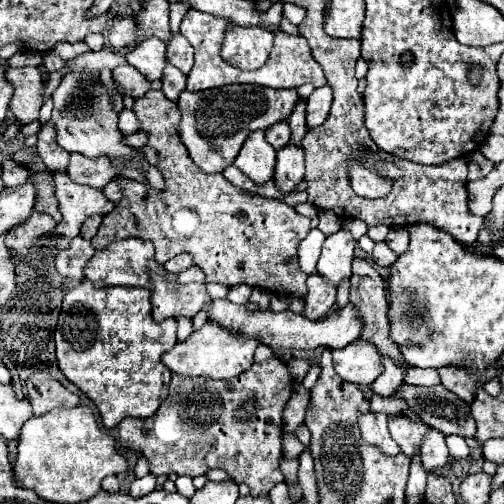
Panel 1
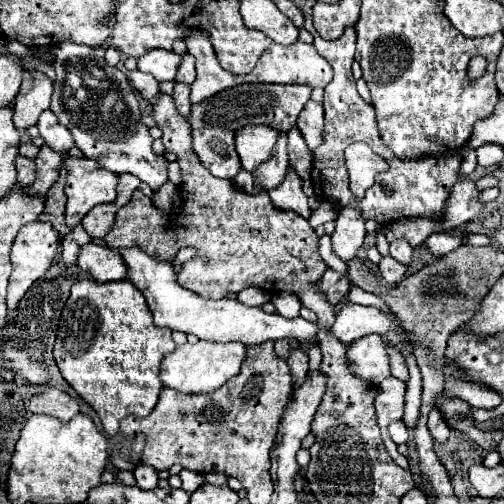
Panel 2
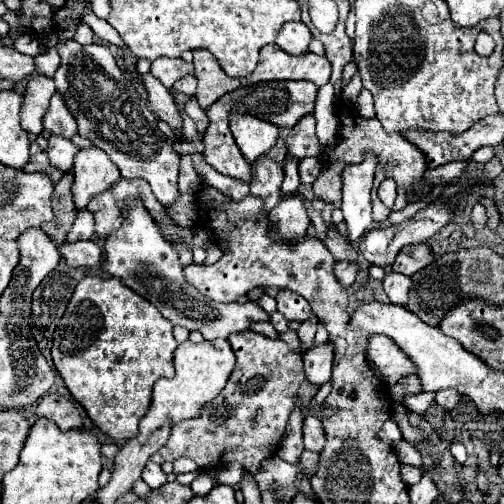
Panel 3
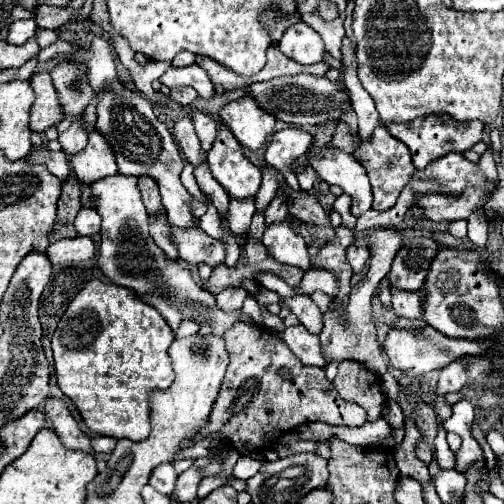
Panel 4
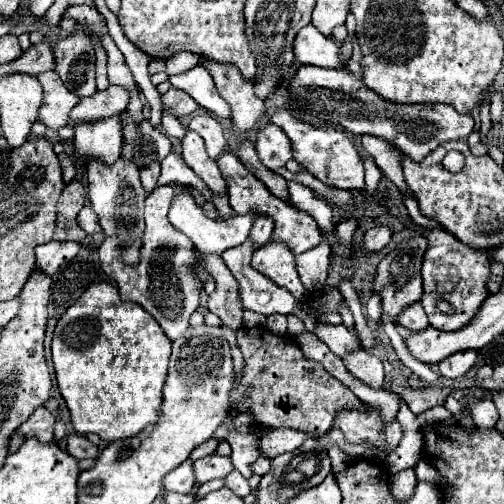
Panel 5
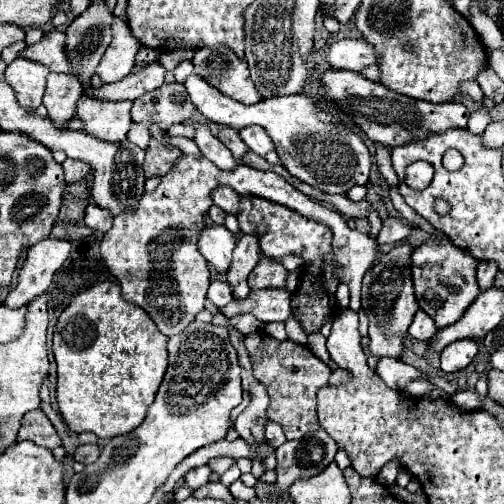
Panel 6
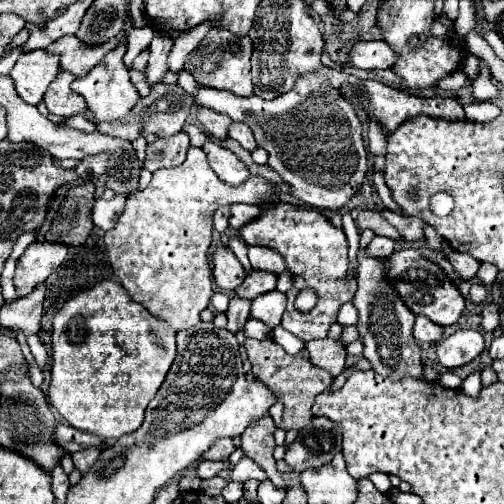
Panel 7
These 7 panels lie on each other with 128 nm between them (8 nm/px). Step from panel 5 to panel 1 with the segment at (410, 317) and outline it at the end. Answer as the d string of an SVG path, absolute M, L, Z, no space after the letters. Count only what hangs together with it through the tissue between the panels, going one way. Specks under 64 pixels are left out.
M376 242L374 244L374 250L372 250L372 262L376 266L382 266L382 268L388 268L398 256L388 248L386 242Z

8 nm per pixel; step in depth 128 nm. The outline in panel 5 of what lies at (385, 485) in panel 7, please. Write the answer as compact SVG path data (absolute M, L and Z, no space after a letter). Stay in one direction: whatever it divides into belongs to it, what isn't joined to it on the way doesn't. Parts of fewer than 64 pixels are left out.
M396 394L400 400L400 410L398 410L398 422L404 428L404 438L400 442L400 446L386 458L386 466L390 470L390 474L396 474L404 468L412 468L416 466L416 462L420 460L420 450L424 446L424 440L420 436L420 428L416 424L416 416L410 412L406 400Z

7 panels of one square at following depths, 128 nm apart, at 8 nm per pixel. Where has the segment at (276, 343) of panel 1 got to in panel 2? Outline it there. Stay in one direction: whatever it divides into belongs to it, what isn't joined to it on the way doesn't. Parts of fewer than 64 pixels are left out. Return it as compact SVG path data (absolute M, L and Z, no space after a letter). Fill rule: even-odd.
M132 246L128 250L122 250L122 258L128 266L128 278L134 282L134 286L148 298L148 308L154 316L156 326L166 326L170 330L180 330L186 334L196 334L204 340L216 340L216 342L242 342L246 346L264 344L268 340L276 342L282 338L296 340L300 346L314 344L320 332L318 324L312 324L304 318L284 318L280 314L268 314L262 308L244 306L238 300L230 298L202 298L196 292L190 292L182 288L176 282L176 274L170 262L158 262L156 258L148 258L144 250L138 246ZM344 302L342 308L336 312L334 324L326 332L336 336L342 344L350 344L368 334L380 334L380 336L384 334L384 338L388 338L390 344L394 348L398 348L400 352L404 352L404 350L412 352L412 348L414 348L412 340L408 336L404 340L400 340L400 336L396 336L390 318L374 306L360 306L360 304Z

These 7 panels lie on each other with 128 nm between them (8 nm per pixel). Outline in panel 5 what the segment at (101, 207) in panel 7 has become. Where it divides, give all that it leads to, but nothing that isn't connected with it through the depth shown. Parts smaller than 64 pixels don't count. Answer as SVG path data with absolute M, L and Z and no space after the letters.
M84 206L78 214L78 226L86 232L86 234L94 234L94 232L100 232L100 224L98 224L98 216L92 212L90 206Z

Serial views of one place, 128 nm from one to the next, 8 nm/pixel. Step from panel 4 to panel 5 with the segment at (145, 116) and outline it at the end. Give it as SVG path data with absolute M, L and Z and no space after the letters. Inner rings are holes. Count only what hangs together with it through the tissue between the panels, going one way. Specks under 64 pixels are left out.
M128 110L122 112L124 120L124 144L122 158L136 162L138 168L148 166L150 162L162 162L172 152L170 138L154 128L148 118L136 122ZM176 184L174 190L176 190L176 194L174 194L172 204L170 204L168 220L170 220L170 224L172 224L176 230L180 230L182 234L186 234L186 236L194 242L196 250L200 250L202 254L222 254L224 248L240 246L240 244L248 238L250 228L252 228L252 224L254 224L254 220L256 220L256 216L258 216L256 212L246 212L246 214L242 214L242 216L232 216L232 218L228 218L226 222L216 222L216 220L206 218L206 216L202 214L200 206L194 202L192 192L188 192L188 190L186 190L184 186L180 186L180 184Z

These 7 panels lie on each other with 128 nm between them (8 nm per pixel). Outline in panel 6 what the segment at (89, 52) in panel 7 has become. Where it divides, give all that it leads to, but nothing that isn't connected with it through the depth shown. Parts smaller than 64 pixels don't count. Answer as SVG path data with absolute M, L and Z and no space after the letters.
M60 30L46 32L40 42L22 50L18 54L18 58L44 64L50 68L50 72L68 72L68 74L72 72L68 68L66 56L64 56L64 32L60 32Z

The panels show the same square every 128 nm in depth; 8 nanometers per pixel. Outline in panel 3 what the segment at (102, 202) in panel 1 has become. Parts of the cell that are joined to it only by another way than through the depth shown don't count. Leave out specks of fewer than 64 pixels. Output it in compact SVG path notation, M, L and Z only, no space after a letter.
M84 148L74 158L74 184L72 184L72 198L77 210L84 210L88 202L96 196L106 192L114 182L120 180L120 170L100 148Z

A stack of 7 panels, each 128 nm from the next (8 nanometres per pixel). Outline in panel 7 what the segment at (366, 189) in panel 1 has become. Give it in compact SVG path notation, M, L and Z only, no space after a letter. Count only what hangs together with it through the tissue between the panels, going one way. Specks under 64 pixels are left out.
M306 76L298 80L298 84L288 94L280 94L274 100L262 100L258 96L240 98L226 90L216 90L208 86L198 86L194 92L194 100L198 106L212 108L214 112L230 116L234 122L244 122L252 128L256 142L270 154L268 164L292 186L294 196L314 208L330 208L338 210L344 206L354 192L362 186L366 170L368 170L368 154L362 140L362 124L354 112L350 100L342 98L338 88L330 86L320 76Z

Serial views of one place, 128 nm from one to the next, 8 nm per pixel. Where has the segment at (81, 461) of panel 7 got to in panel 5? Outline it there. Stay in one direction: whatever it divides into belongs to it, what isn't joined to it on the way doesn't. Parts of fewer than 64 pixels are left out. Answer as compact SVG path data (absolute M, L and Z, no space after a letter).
M70 434L66 438L66 450L76 456L78 460L82 458L96 458L98 456L98 448L86 440L86 436L82 434Z

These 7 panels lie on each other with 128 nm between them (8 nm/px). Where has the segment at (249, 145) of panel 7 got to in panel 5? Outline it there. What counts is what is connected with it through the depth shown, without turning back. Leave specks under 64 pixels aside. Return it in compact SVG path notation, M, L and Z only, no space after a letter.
M264 124L256 134L256 150L262 164L270 170L284 168L294 158L292 142L276 124Z

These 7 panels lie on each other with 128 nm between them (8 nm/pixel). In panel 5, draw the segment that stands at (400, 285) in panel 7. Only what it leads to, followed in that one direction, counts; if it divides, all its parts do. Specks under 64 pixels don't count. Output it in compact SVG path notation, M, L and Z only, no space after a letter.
M430 230L428 234L428 252L424 254L422 264L422 280L424 280L424 296L422 306L428 314L430 326L442 332L456 332L468 326L486 298L488 292L488 276L490 276L490 260L486 250L470 248L462 244L456 236L446 234L446 230Z

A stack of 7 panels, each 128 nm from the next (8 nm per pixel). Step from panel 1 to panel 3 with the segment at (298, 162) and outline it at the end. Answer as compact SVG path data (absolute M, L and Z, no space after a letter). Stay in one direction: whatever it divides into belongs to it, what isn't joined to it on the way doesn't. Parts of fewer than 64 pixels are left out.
M298 192L282 196L282 200L270 210L272 228L276 236L282 240L294 240L296 236L304 236L310 226L310 218L304 206L306 198Z

